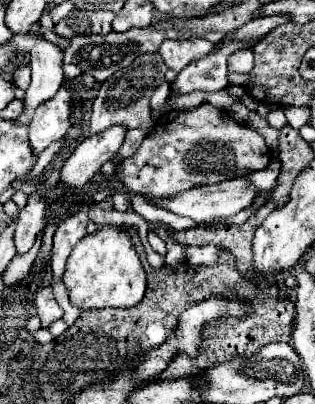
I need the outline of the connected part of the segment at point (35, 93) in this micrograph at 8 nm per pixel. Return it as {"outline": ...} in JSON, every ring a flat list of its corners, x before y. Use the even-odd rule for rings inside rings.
{"outline":[[40,37,40,41,36,43,36,49,32,47,30,53,32,53,32,63,30,63,32,83,24,97,24,111,16,119,18,125,30,125,36,107,42,105,44,101,52,99,52,95,58,93,58,89,62,87,62,81,64,81,62,53,60,53,60,49,56,49,56,45,52,45]]}

